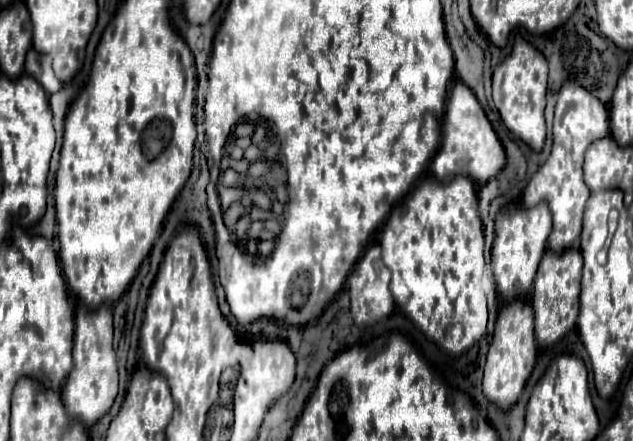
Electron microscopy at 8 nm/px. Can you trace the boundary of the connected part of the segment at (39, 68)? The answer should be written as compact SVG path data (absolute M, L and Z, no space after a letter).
M33 48L27 54L27 62L25 62L25 74L33 76L45 90L47 94L55 94L61 88L61 82L55 78L51 62L47 56L35 52Z

